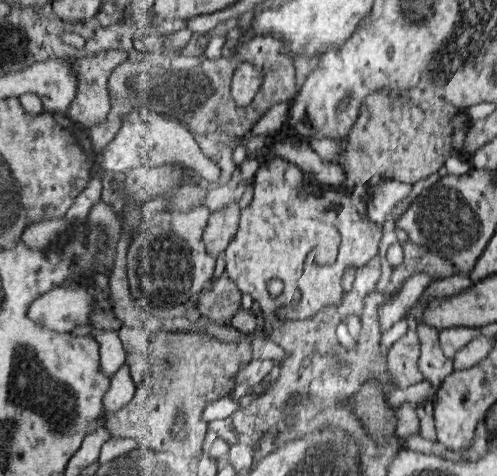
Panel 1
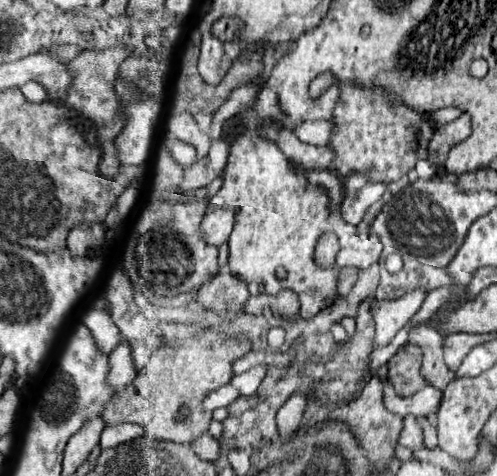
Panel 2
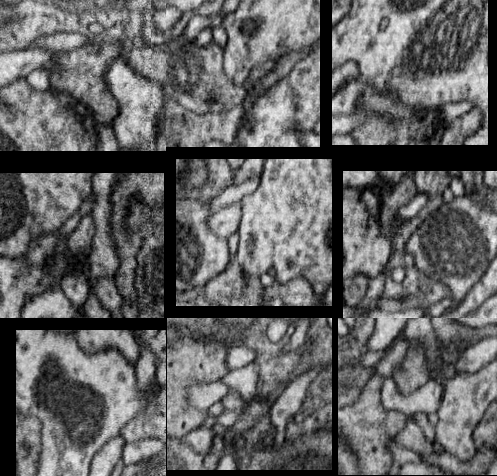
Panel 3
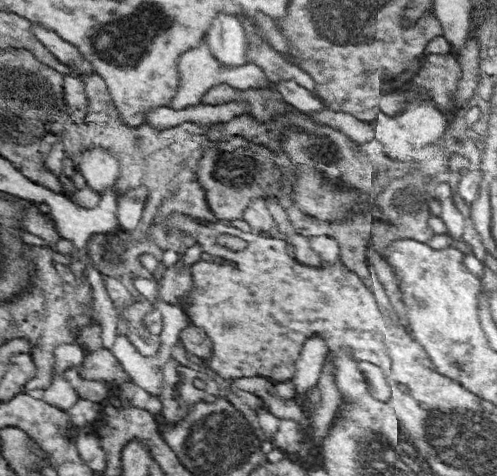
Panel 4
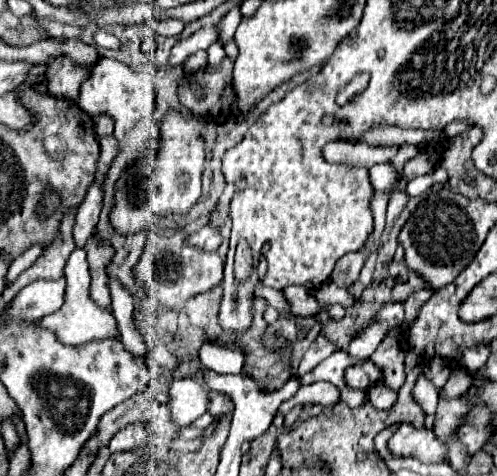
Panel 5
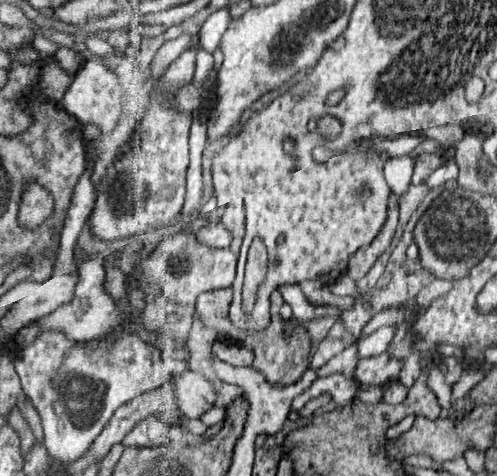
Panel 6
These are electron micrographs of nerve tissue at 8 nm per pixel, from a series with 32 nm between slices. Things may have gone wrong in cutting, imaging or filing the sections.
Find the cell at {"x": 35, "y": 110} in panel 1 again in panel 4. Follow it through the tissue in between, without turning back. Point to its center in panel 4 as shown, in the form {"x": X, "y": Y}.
{"x": 437, "y": 45}

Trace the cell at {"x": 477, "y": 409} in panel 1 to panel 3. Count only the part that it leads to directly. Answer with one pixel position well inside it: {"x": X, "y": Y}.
{"x": 466, "y": 398}

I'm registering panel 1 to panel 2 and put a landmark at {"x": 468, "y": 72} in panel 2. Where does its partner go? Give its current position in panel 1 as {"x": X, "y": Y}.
{"x": 496, "y": 68}

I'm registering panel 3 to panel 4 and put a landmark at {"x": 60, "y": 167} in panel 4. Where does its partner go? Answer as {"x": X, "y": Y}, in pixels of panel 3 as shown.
{"x": 201, "y": 432}

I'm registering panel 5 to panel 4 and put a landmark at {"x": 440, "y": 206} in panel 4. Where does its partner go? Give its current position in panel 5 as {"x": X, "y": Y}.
{"x": 195, "y": 53}

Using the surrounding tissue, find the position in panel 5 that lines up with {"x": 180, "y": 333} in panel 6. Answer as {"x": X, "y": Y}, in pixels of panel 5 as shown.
{"x": 166, "y": 337}

